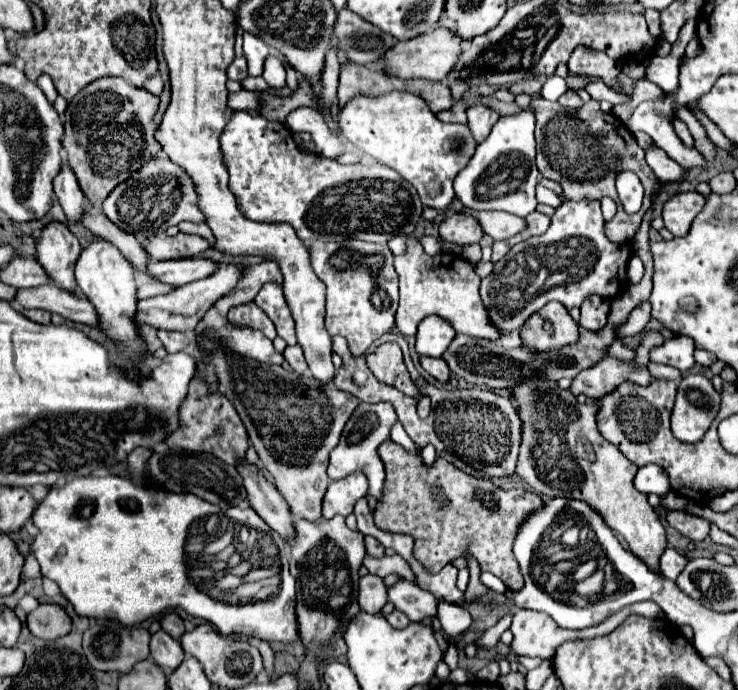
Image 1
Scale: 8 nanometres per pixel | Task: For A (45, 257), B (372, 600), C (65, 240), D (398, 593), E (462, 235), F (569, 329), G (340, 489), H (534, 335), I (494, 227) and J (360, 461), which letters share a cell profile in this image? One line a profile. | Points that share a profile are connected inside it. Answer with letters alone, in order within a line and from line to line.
A C
B
D
E
F H
G
I
J

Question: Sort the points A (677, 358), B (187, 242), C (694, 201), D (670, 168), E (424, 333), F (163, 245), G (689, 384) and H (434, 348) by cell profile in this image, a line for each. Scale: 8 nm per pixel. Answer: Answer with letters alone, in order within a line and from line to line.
A
B F
C
D
E H
G

